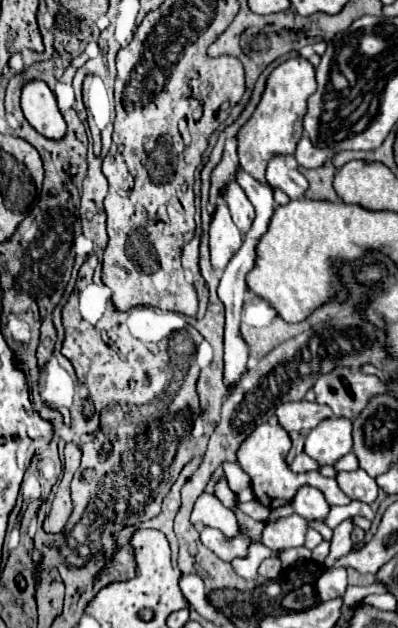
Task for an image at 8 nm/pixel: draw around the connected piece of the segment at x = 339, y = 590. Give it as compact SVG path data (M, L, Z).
M328 568L316 582L316 592L320 600L334 600L338 596L344 596L346 588L348 582L344 568Z

